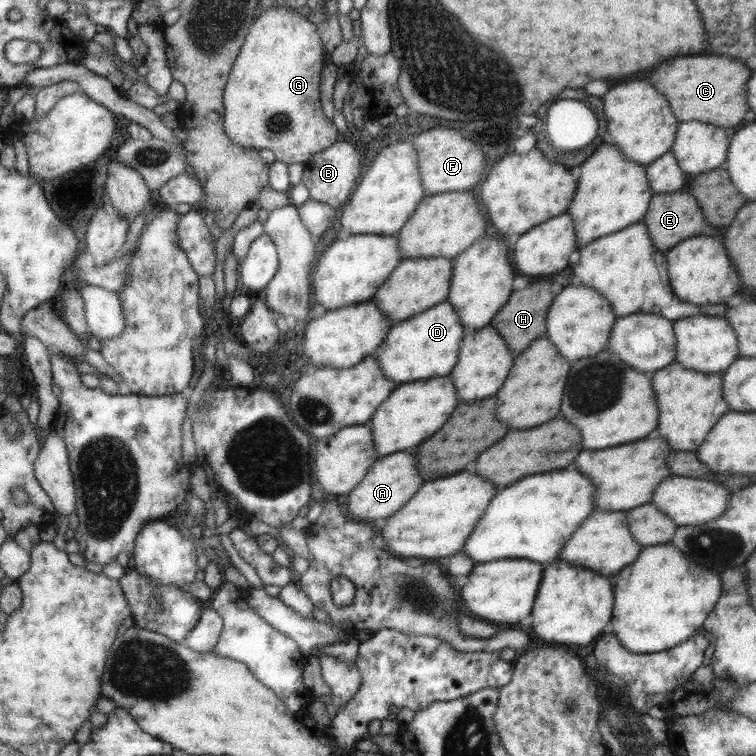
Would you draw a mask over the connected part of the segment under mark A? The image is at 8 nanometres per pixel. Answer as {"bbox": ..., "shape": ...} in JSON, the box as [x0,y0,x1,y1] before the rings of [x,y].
{"bbox":[343,450,424,520],"shape":[[[400,450],[388,456],[380,456],[368,469],[366,476],[344,496],[343,506],[349,516],[356,520],[386,520],[398,512],[418,492],[424,482],[418,466],[416,466],[415,451]]]}

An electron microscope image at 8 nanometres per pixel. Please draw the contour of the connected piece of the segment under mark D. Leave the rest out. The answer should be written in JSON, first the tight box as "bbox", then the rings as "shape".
{"bbox":[374,301,466,384],"shape":[[[448,301],[436,304],[426,312],[410,316],[402,322],[395,321],[374,354],[384,376],[398,384],[449,376],[458,362],[460,345],[466,332],[459,321],[456,310]]]}

